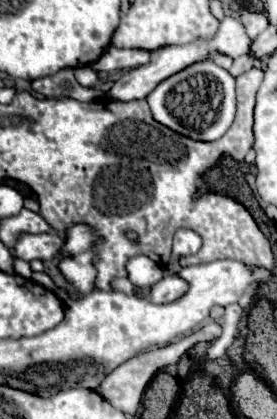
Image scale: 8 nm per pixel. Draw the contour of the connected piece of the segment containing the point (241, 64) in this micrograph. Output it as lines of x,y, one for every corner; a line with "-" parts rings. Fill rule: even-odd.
241,56
241,58
237,58
235,62
233,62
233,66
231,66
231,74
237,78
237,76
241,76
243,72
247,72
247,70
251,70
253,68
253,64
255,64
255,58
253,56

